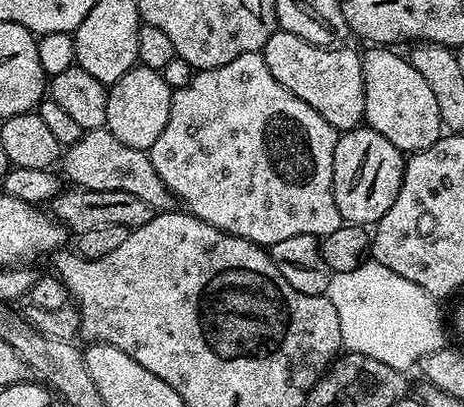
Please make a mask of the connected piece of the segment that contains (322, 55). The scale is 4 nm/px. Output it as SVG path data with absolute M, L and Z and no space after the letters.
M275 29L260 54L264 57L264 65L268 65L268 73L272 73L288 93L300 97L304 105L312 105L335 131L341 133L363 126L366 114L362 55L354 52L350 45L317 47L304 41L304 37L296 37L296 33Z

